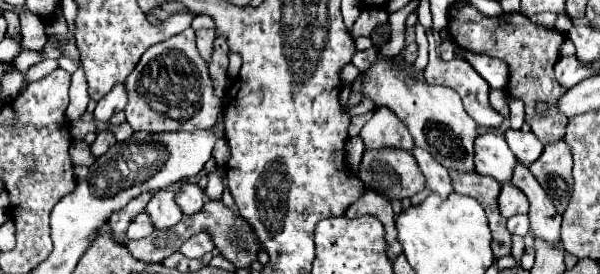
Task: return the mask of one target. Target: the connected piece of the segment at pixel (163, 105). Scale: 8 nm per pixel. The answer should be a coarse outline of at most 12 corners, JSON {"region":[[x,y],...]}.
{"region":[[195,31],[153,45],[127,77],[135,131],[221,115]]}

